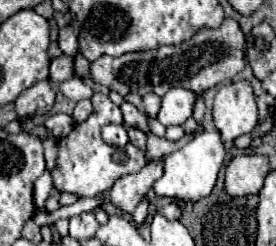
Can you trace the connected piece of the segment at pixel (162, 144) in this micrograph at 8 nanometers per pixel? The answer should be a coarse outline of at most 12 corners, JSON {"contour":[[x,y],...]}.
{"contour":[[199,127],[194,135],[185,135],[178,142],[154,136],[148,138],[148,160],[164,158],[182,148],[194,136],[202,132]]}

